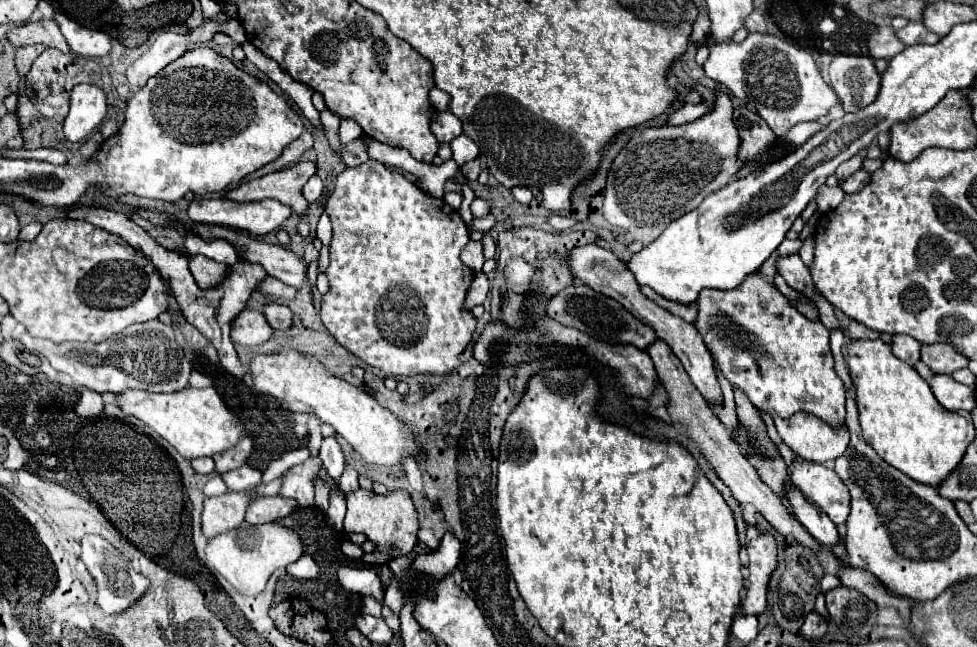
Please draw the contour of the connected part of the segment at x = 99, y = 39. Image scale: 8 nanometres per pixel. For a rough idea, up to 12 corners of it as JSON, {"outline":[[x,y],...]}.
{"outline":[[56,13],[72,53],[106,57],[112,37]]}

